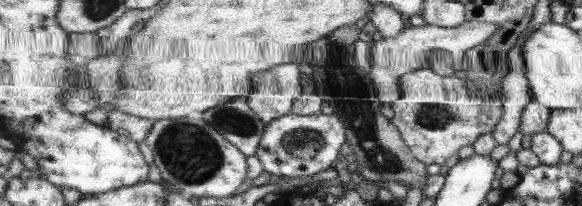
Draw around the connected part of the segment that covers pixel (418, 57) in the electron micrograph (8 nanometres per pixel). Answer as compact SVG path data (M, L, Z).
M465 20L455 27L425 24L403 28L397 35L379 41L372 41L371 57L373 66L370 70L378 98L383 105L392 105L402 96L401 77L419 69L430 68L430 57L433 50L445 50L451 55L452 66L456 70L465 69L467 51L482 44L498 30L494 23Z

